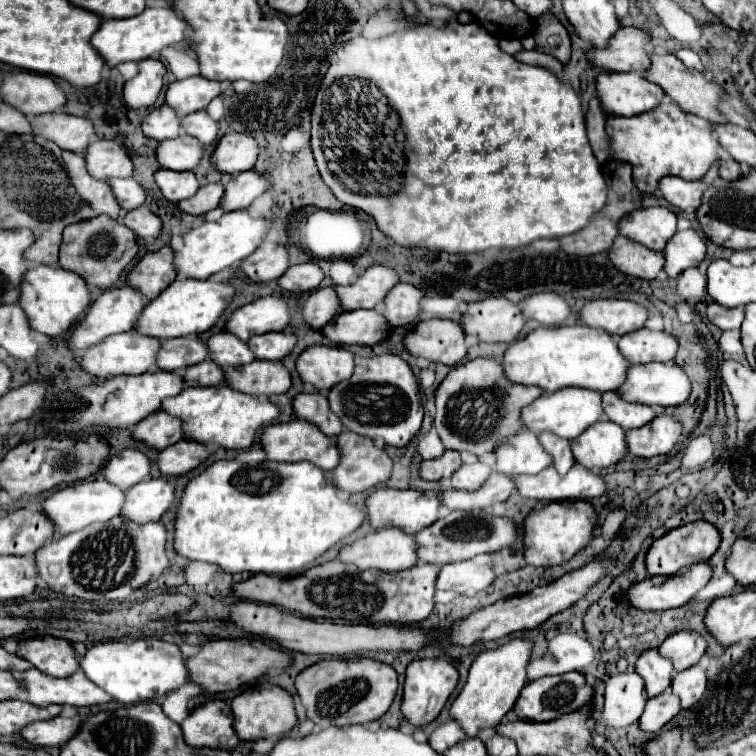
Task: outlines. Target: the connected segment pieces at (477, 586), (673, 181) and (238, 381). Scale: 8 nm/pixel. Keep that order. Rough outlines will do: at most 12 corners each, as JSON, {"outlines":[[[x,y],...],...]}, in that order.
{"outlines":[[[473,560],[445,564],[439,590],[473,594],[497,574]],[[679,176],[659,182],[661,196],[683,212],[695,212],[707,186]],[[253,360],[227,368],[231,388],[271,396],[291,388],[283,362]]]}

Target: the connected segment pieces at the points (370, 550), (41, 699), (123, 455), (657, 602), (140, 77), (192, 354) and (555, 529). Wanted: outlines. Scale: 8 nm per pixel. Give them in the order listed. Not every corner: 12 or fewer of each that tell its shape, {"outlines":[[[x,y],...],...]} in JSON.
{"outlines":[[[373,532],[345,546],[339,560],[395,572],[417,562],[415,534]],[[37,668],[19,678],[35,706],[95,706],[111,696],[81,670],[53,678]],[[139,448],[109,458],[103,474],[129,490],[151,474],[153,460]],[[709,562],[629,590],[641,610],[685,606],[713,578]],[[161,60],[139,62],[139,74],[125,82],[131,108],[149,108],[163,88]],[[199,336],[163,342],[161,370],[185,370],[209,358]],[[583,500],[549,502],[527,518],[531,566],[557,566],[583,550],[597,512]]]}

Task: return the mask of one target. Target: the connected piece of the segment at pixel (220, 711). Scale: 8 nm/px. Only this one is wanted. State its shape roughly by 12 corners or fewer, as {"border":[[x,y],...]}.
{"border":[[209,700],[181,724],[195,748],[233,750],[239,738],[225,700]]}

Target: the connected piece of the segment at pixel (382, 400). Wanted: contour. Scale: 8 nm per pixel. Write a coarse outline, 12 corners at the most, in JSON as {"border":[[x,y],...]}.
{"border":[[393,354],[361,360],[327,398],[345,428],[407,446],[419,380]]}

